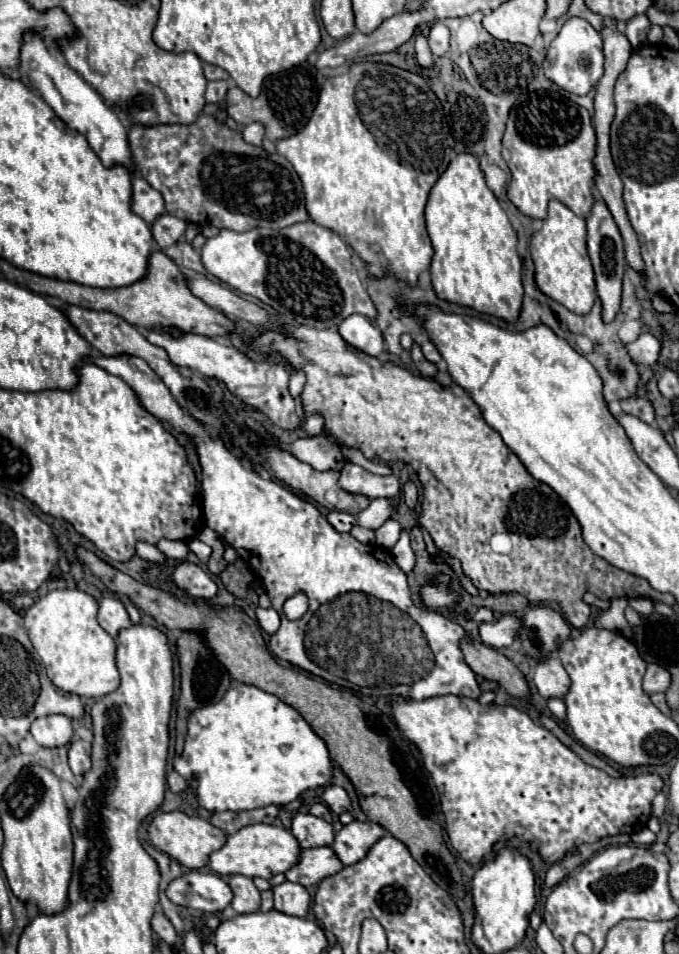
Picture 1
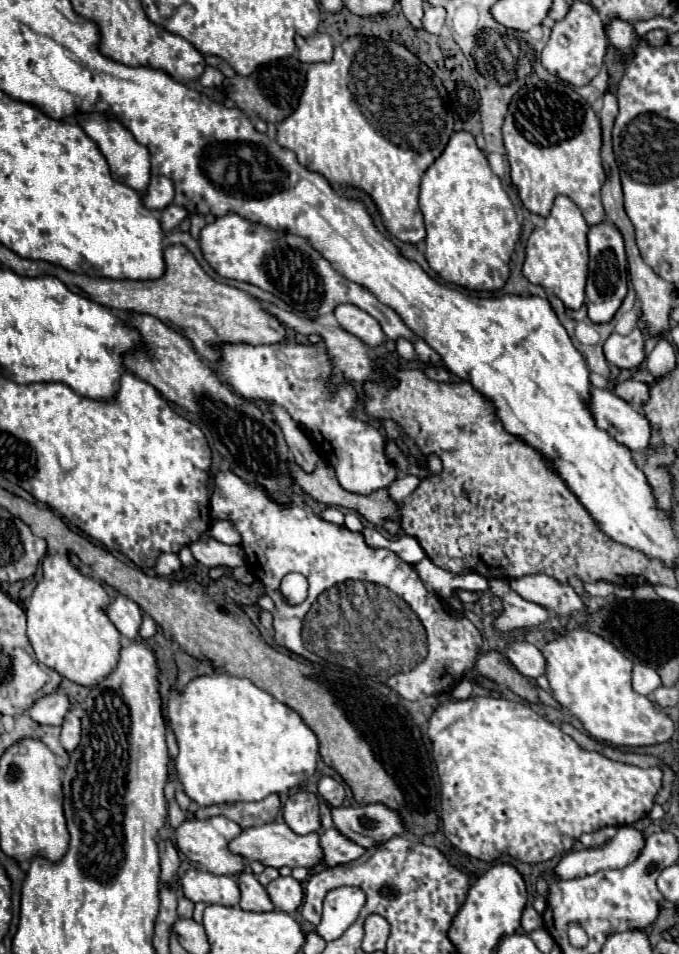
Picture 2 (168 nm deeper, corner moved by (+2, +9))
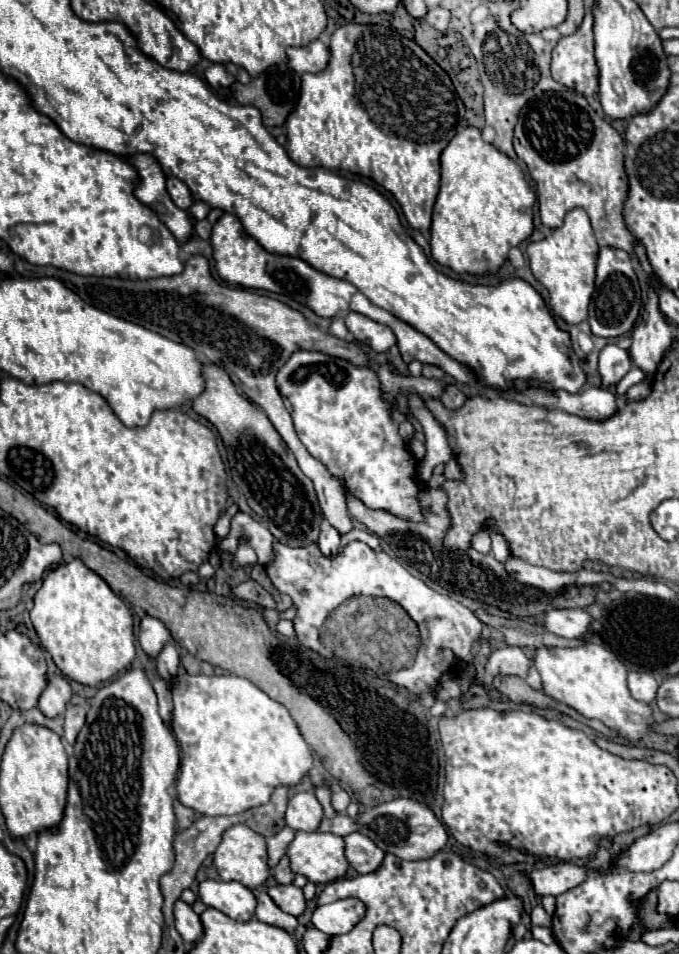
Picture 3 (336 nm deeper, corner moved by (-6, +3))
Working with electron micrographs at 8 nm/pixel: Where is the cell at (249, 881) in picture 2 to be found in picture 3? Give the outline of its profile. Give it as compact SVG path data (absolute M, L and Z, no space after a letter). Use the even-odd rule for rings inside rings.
M257 890L255 892L255 898L257 898L257 908L255 908L255 918L261 920L261 922L267 922L271 926L279 926L279 928L285 928L287 932L295 932L295 926L297 926L297 918L291 916L291 914L285 914L273 900L271 896L265 892L265 890Z

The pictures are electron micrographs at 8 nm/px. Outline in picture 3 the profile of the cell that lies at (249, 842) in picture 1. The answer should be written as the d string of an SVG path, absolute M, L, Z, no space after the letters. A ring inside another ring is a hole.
M297 832L285 850L291 872L303 874L315 884L327 884L345 876L349 862L343 854L343 838L323 832Z

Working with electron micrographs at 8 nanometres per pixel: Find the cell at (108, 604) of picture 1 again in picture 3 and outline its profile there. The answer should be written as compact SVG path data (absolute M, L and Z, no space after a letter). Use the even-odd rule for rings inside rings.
M143 616L141 622L139 622L139 644L141 648L151 654L151 656L157 656L159 650L171 640L171 634L169 630L163 626L161 620L153 618L153 616Z

